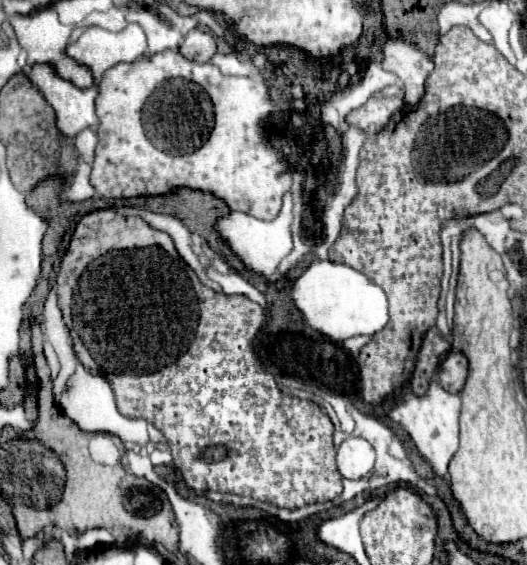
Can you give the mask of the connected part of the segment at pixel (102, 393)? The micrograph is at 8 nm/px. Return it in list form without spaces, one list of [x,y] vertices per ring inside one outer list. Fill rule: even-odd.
[[[78,365],[76,373],[70,377],[68,391],[62,395],[62,399],[58,403],[64,411],[64,415],[70,421],[74,421],[82,431],[112,433],[112,435],[118,435],[124,443],[128,441],[128,443],[136,443],[140,447],[144,447],[148,443],[148,431],[146,431],[148,423],[144,419],[130,419],[130,417],[122,415],[122,411],[116,409],[110,383],[102,375],[90,375],[86,369],[82,369],[82,365]]]

